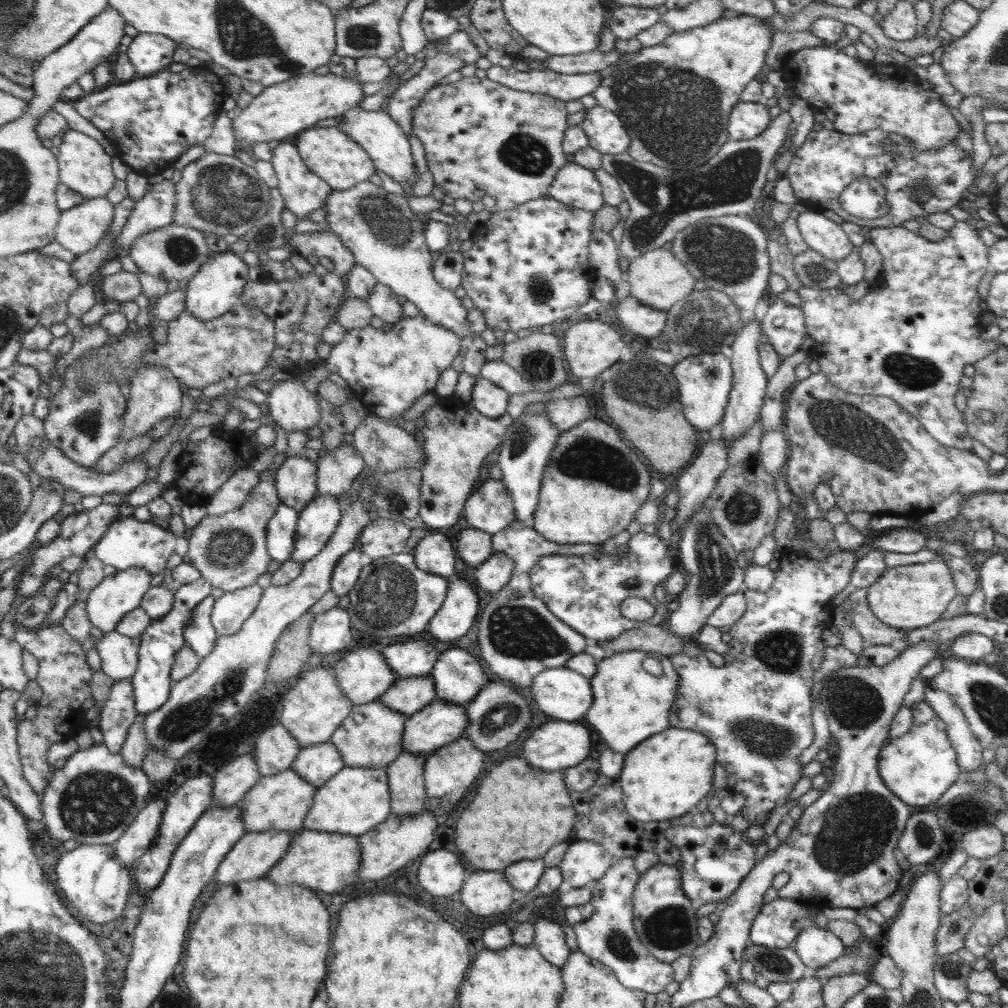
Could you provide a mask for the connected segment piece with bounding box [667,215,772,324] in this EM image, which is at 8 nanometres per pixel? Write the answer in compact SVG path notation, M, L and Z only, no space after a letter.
M726 215L721 217L710 217L690 225L674 235L673 240L667 246L671 254L688 269L688 272L696 280L703 280L708 288L720 290L738 305L742 324L756 318L755 310L758 300L762 298L766 288L769 286L770 258L768 255L768 240L772 229L765 229L748 216L739 217Z

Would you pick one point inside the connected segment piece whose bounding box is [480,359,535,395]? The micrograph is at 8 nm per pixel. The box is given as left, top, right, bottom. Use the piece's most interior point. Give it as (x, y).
(496, 371)

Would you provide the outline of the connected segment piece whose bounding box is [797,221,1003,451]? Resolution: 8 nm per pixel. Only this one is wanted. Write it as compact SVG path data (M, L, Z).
M955 221L954 227L948 231L946 238L938 242L922 238L918 233L910 231L902 225L891 226L890 228L871 228L866 231L866 234L868 240L876 246L879 250L879 254L882 256L883 270L882 275L870 283L870 292L868 292L864 298L860 298L860 300L856 302L856 300L852 300L850 296L846 296L844 290L840 289L839 286L829 289L815 289L803 286L800 290L797 290L803 301L803 306L800 306L800 309L802 309L804 313L807 336L813 339L815 338L815 346L812 346L808 353L812 356L812 359L816 360L820 365L820 372L822 372L834 386L838 386L840 390L846 390L846 392L860 396L876 395L877 397L884 396L892 398L892 400L902 406L908 414L912 414L914 418L917 418L922 426L924 426L924 429L927 430L928 434L932 435L932 438L935 438L941 445L971 451L973 438L968 434L967 426L963 420L963 413L955 405L956 393L962 390L960 378L964 376L964 368L966 368L966 366L974 366L980 358L986 358L986 356L994 354L994 352L998 350L998 346L1003 345L998 339L980 339L980 333L985 330L987 324L982 319L984 312L980 310L979 307L981 299L978 294L978 283L982 276L991 269L989 263L989 247L980 239L978 229L975 225L968 224L967 221Z

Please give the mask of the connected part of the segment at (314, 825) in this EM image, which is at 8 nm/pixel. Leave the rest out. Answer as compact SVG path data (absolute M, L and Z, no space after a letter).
M346 766L320 785L314 793L314 801L308 815L304 817L303 828L360 836L384 822L392 812L390 808L390 786L385 769L366 768L366 766Z

